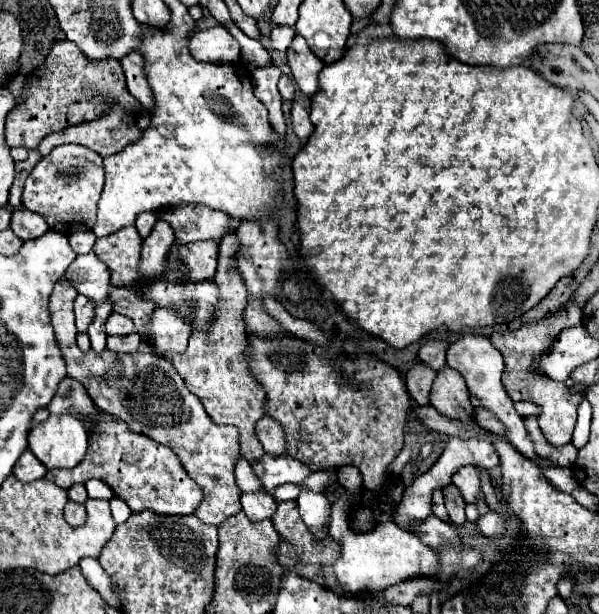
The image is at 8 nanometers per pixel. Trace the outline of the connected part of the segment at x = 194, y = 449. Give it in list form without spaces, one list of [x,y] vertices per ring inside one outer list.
[[[62,277],[56,281],[50,295],[50,317],[58,347],[68,367],[68,375],[78,379],[92,401],[106,413],[120,417],[136,433],[148,435],[154,441],[170,447],[182,461],[188,475],[202,487],[204,501],[196,509],[196,517],[208,525],[222,525],[226,519],[238,515],[242,491],[236,487],[234,465],[240,457],[240,431],[232,425],[216,425],[204,411],[200,399],[190,393],[182,377],[170,361],[150,349],[140,349],[130,355],[104,351],[82,353],[76,345],[74,299],[76,289]]]

